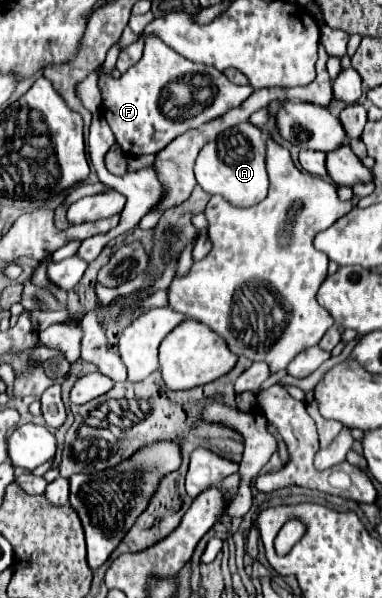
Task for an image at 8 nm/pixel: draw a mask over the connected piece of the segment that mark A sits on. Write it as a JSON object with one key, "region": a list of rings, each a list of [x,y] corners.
{"region":[[[240,123],[228,131],[224,131],[218,139],[208,143],[198,159],[196,159],[196,181],[210,195],[222,195],[230,203],[238,207],[252,207],[266,197],[268,191],[268,175],[264,163],[264,139],[260,129],[250,123]]]}

